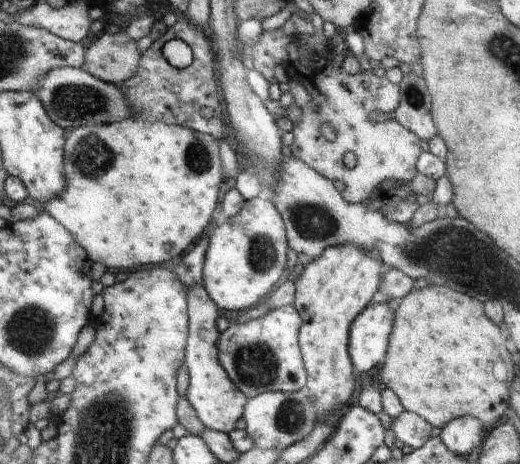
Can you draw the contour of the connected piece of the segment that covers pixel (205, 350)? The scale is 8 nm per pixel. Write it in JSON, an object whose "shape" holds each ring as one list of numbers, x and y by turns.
{"shape":[[202,287,190,291,189,301,189,342,186,343,186,366,189,373,189,385,186,396,197,413,197,423,204,427,225,433,236,430,236,425,244,417,245,406,249,398,232,383,228,372,220,361,221,333,216,327,218,307,208,292]]}

